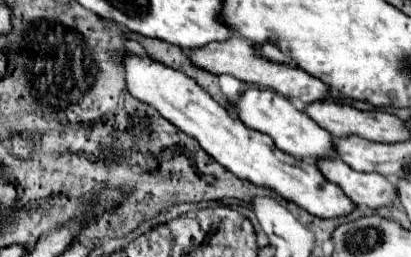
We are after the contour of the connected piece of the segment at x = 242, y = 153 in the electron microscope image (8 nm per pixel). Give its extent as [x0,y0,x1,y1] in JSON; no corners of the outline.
[124,57,356,219]

